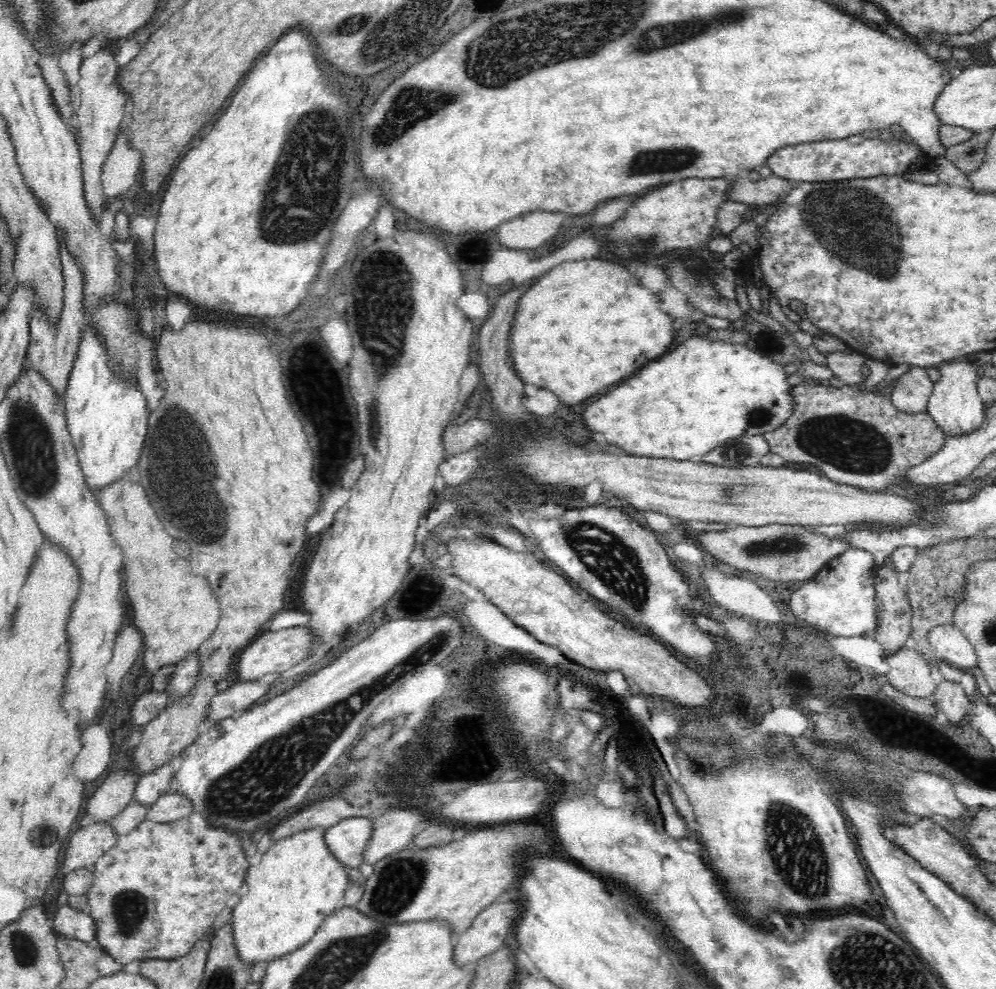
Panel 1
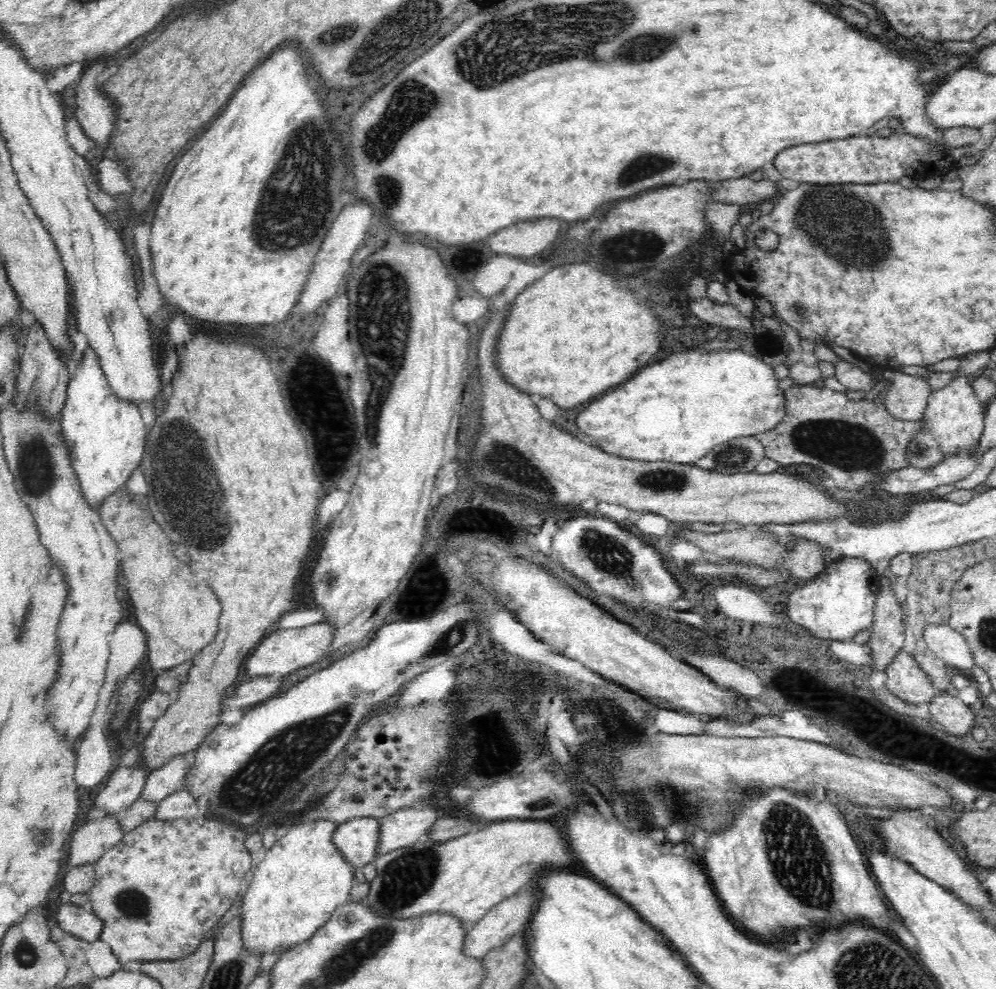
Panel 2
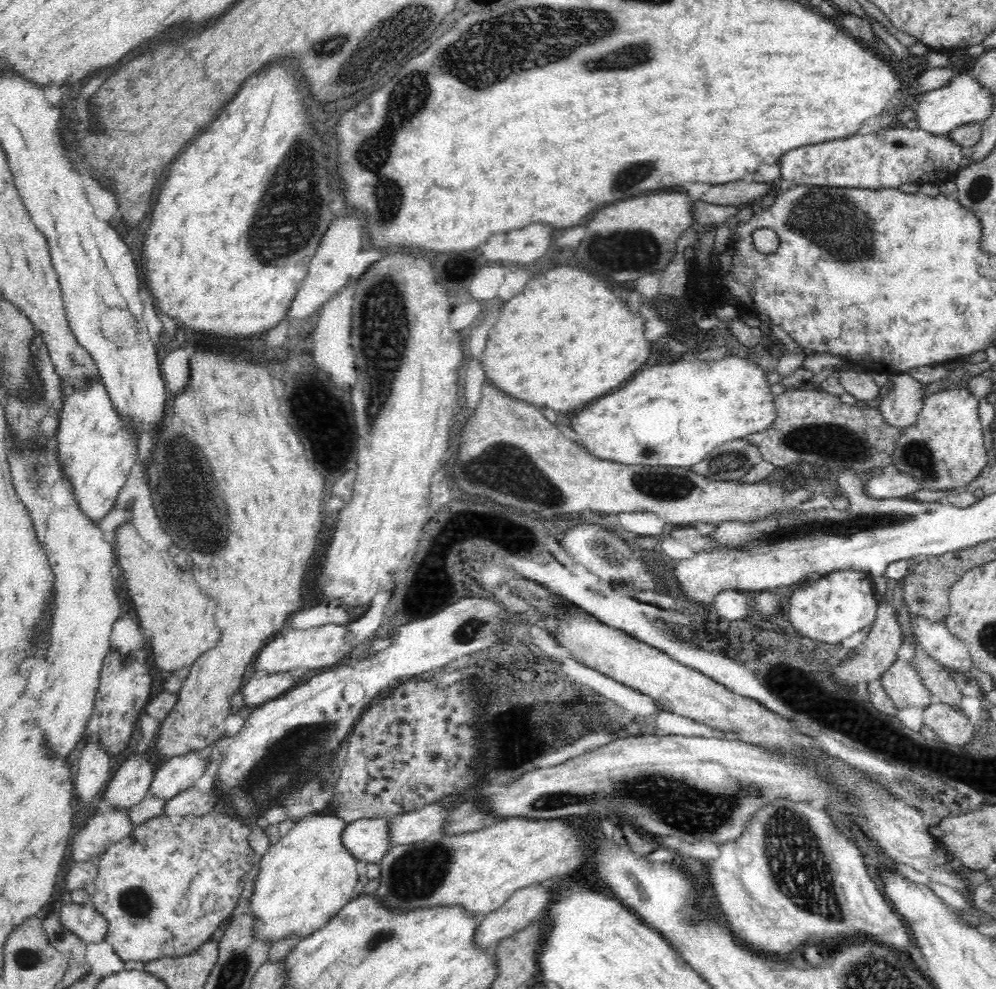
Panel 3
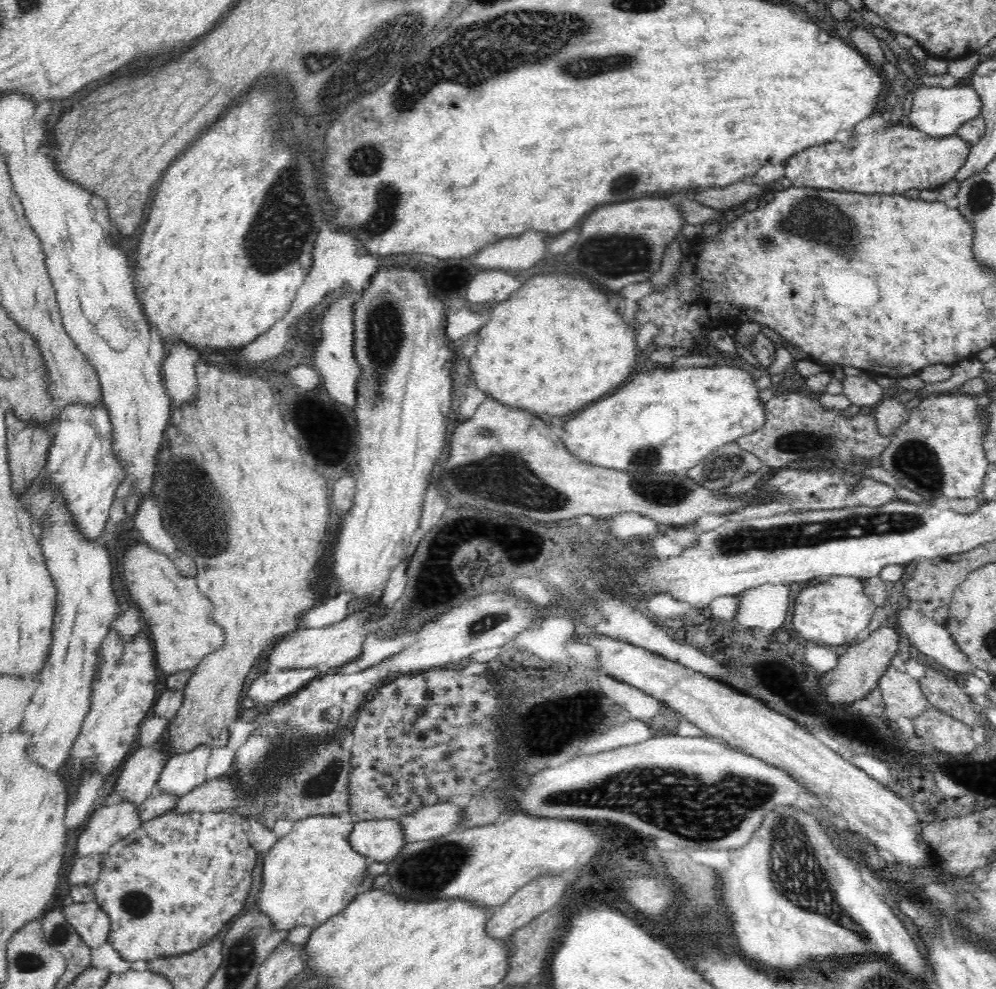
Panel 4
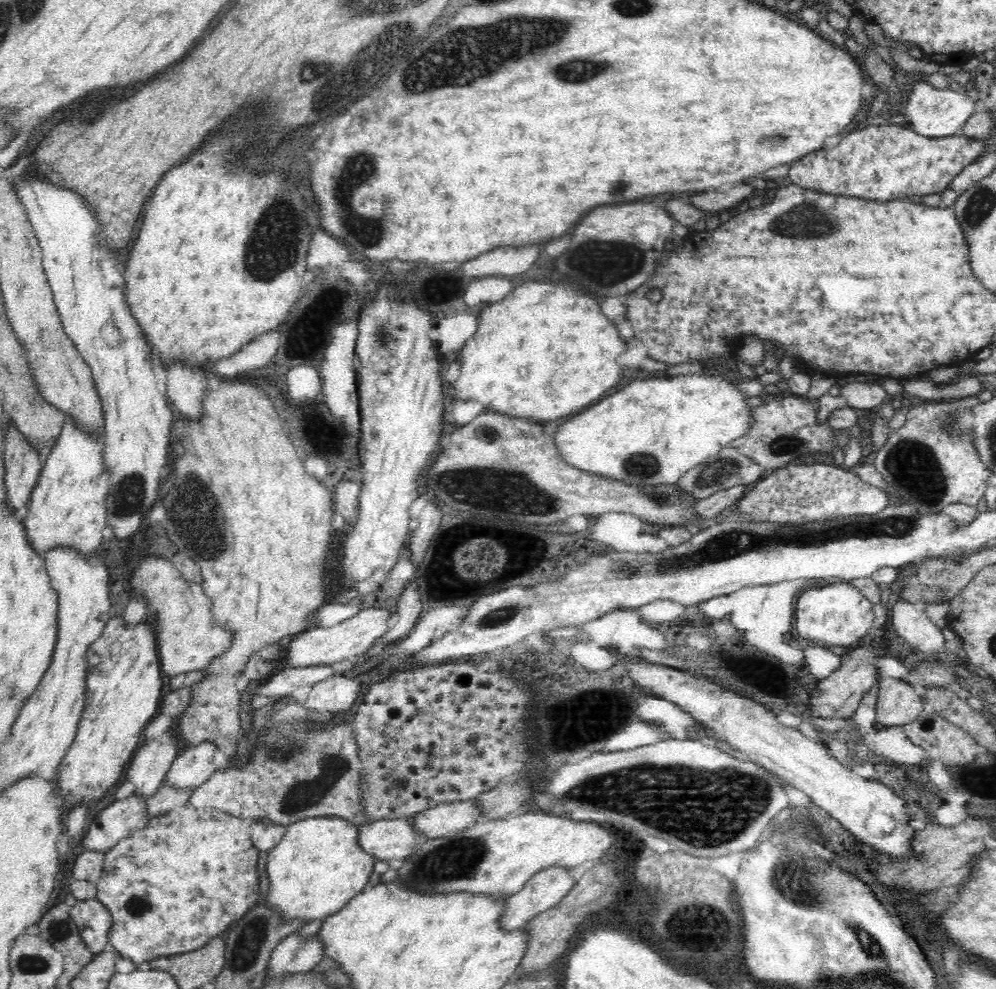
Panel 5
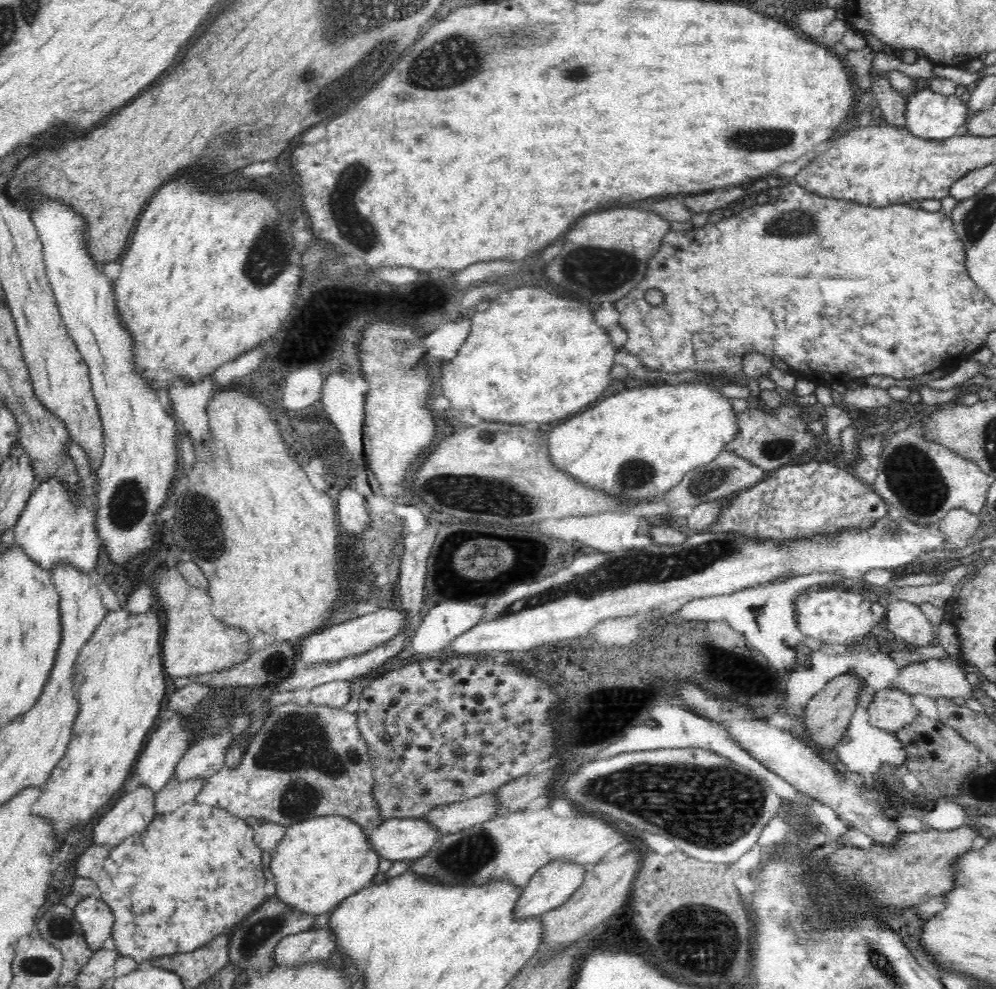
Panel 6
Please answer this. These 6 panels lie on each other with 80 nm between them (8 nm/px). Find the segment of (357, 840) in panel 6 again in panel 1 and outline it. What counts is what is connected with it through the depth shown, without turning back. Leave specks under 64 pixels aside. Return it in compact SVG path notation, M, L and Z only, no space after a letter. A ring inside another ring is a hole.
M320 826L300 830L294 836L275 842L268 848L268 852L263 854L259 864L247 868L244 884L248 886L248 891L240 898L236 898L234 909L228 917L232 924L235 951L242 962L252 965L266 961L269 963L298 950L321 928L322 921L340 908L344 892L350 883L349 868L330 853L324 840L324 833L325 828Z

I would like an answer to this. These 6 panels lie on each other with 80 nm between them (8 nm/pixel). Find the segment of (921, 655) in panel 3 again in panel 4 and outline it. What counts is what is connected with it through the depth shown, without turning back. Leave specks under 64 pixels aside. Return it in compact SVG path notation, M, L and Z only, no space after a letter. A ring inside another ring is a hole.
M928 668L921 678L920 686L929 706L960 720L969 727L976 724L974 711L970 707L972 697L962 694L962 686L954 683L950 675Z

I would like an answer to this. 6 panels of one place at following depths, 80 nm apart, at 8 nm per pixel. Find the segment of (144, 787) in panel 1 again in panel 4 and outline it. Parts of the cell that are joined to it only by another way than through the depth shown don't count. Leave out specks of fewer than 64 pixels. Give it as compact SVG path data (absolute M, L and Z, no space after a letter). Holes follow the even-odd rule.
M202 744L188 752L171 755L159 772L155 793L180 796L204 783L210 748Z

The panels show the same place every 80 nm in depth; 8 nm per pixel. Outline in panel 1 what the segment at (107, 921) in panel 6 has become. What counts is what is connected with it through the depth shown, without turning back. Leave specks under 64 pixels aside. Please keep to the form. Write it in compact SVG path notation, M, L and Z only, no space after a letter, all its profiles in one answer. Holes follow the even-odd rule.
M64 905L57 910L51 922L53 932L57 937L65 936L88 943L96 936L96 923L85 910L79 911L71 906Z

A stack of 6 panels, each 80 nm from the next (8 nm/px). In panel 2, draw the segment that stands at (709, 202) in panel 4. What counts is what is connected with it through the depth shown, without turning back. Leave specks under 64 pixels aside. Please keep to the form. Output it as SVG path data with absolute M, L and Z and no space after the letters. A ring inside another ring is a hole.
M748 176L716 181L713 184L712 200L724 204L750 204L772 198L778 190L770 179L751 180Z

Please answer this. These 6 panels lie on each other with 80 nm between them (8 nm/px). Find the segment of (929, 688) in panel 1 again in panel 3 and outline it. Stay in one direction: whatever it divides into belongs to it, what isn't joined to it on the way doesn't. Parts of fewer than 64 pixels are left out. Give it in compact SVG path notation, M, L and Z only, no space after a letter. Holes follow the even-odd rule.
M898 657L890 668L881 676L882 687L886 695L896 705L896 709L907 709L914 706L926 708L940 701L922 684L918 671L905 657Z

